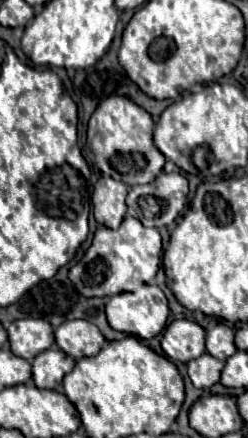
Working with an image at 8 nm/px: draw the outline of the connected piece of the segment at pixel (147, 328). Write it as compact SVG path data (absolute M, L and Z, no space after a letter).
M141 285L133 293L119 293L107 301L107 321L115 331L151 339L167 325L168 300L157 285Z

